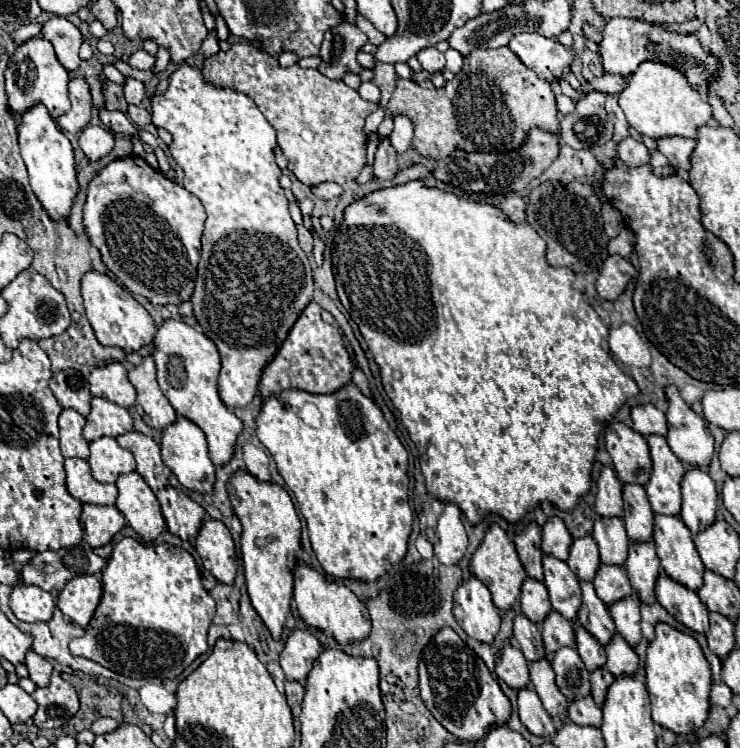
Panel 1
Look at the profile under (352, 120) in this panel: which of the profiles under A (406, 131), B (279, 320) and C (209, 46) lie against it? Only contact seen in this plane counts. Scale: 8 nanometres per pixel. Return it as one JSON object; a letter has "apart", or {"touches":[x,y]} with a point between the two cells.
{"A":"apart","B":{"touches":[248,96]},"C":{"touches":[211,54]}}

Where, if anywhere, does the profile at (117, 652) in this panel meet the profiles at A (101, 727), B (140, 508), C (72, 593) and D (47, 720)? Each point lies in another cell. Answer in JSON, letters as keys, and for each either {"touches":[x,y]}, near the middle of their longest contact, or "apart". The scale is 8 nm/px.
{"A":"apart","B":{"touches":[149,541]},"C":{"touches":[98,603]},"D":"apart"}

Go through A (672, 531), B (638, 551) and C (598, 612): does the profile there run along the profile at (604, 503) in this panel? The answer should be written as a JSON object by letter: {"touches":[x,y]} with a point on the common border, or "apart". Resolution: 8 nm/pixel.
{"A":"apart","B":"apart","C":"apart"}

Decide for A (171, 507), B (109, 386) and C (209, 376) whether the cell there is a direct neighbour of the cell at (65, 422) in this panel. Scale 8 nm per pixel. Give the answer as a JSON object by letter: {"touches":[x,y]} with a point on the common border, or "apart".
{"A":"apart","B":"apart","C":"apart"}

